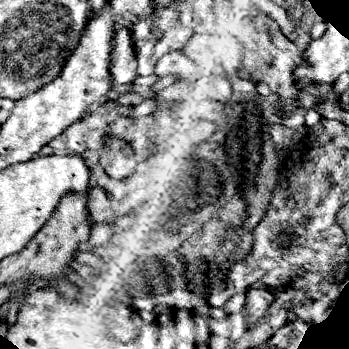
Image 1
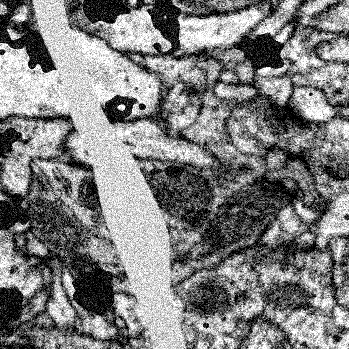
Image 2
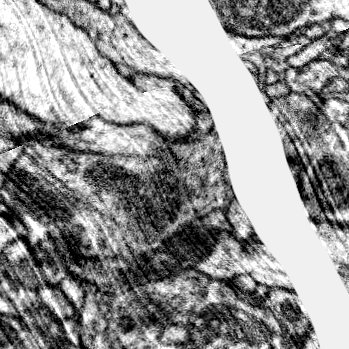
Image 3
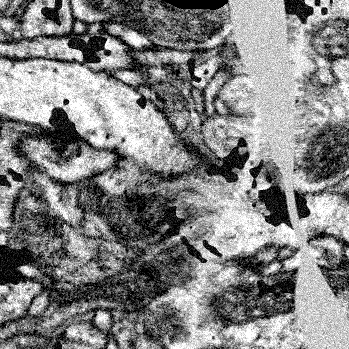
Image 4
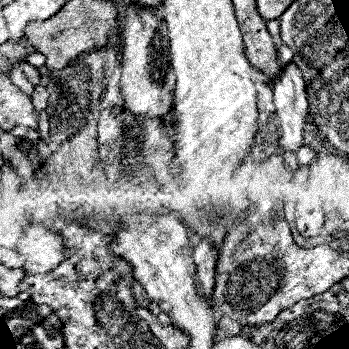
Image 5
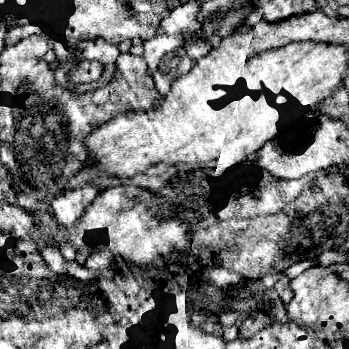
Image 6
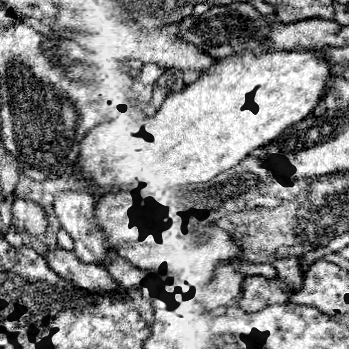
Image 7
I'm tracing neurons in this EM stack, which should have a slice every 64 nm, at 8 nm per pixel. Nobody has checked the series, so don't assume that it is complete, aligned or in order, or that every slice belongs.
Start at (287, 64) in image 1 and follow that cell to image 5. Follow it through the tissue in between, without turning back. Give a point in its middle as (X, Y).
(261, 272)

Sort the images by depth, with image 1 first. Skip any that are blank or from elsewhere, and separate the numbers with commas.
1, 2, 3, 4, 5, 6, 7

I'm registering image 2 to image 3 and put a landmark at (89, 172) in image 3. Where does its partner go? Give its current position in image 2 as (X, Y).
(80, 187)

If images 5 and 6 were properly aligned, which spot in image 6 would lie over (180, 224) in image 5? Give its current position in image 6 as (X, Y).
(125, 187)

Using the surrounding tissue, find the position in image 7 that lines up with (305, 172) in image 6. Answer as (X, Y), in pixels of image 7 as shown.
(307, 174)

